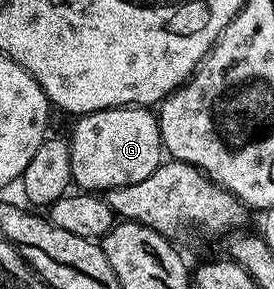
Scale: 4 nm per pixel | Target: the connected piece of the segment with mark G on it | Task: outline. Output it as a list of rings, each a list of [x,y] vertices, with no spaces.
[[[148,107],[108,108],[78,115],[73,133],[68,133],[72,183],[89,194],[104,194],[110,188],[143,182],[163,162],[161,122]]]

